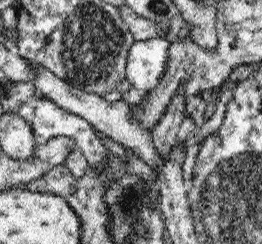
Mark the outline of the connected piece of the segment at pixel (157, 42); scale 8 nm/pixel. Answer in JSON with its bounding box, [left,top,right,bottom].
[127,36,171,94]

